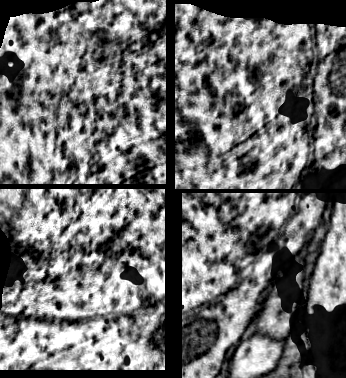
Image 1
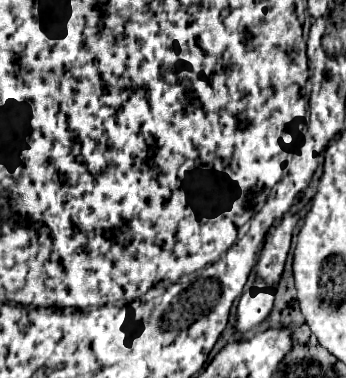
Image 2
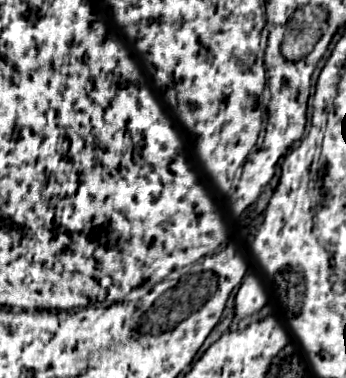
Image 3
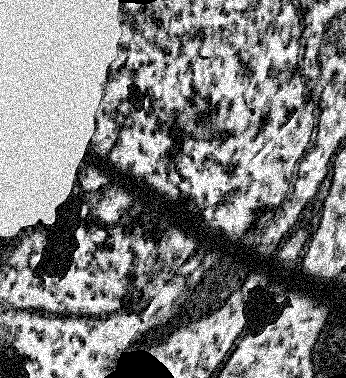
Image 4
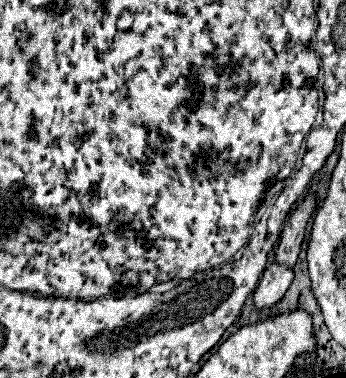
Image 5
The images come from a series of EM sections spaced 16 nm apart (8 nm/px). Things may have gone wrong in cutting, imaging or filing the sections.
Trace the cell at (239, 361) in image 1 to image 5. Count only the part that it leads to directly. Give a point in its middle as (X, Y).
(274, 285)

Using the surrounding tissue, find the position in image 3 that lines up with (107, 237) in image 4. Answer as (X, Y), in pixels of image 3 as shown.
(71, 243)

